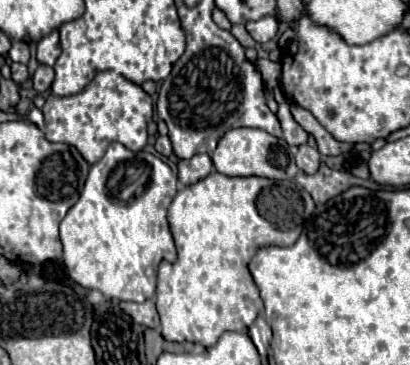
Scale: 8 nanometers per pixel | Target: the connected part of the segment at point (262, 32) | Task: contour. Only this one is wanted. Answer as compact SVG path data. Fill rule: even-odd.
M263 16L261 20L247 22L245 28L255 42L269 42L277 34L277 20L273 16Z

